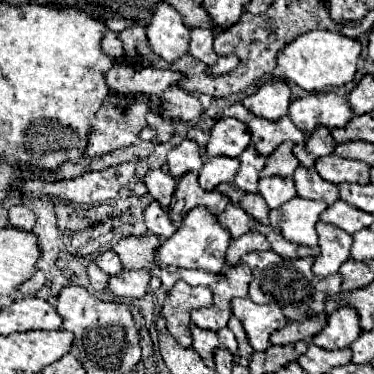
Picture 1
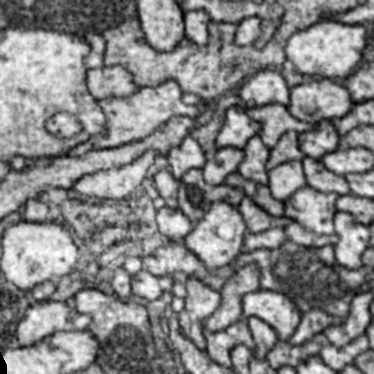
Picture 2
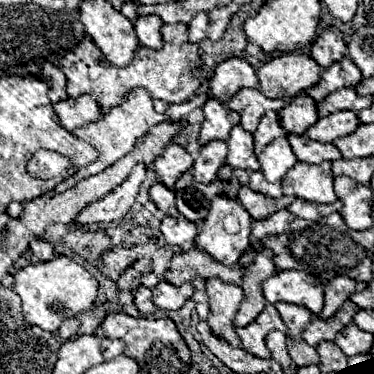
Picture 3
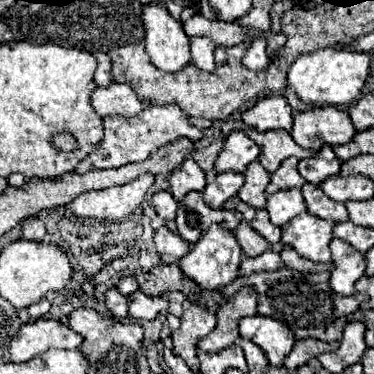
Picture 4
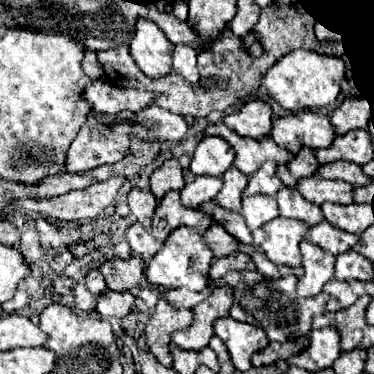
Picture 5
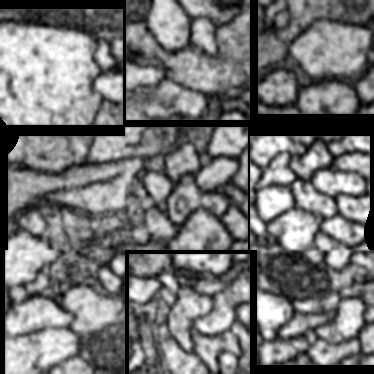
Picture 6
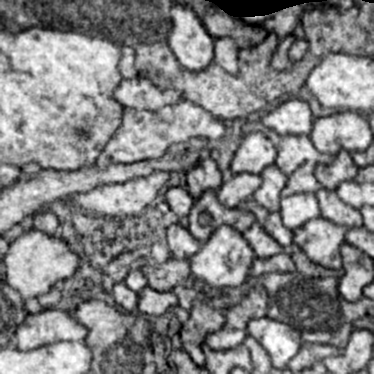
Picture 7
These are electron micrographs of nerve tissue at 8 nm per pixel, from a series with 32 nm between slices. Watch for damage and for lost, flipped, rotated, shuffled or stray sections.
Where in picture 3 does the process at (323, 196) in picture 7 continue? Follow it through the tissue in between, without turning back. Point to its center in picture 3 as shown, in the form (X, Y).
(309, 151)

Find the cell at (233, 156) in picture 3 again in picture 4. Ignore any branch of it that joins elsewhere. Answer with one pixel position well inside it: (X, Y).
(253, 193)

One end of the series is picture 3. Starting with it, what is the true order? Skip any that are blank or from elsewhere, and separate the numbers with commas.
3, 2, 4, 7, 6, 5, 1

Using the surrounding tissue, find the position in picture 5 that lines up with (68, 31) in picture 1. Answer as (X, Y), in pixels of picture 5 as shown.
(51, 50)

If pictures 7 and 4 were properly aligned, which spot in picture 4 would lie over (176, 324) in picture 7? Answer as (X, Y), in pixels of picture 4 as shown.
(168, 327)

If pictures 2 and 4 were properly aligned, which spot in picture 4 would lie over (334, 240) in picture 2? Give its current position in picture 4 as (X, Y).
(331, 267)

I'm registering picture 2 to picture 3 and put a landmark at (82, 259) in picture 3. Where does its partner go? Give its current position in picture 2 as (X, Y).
(74, 227)

